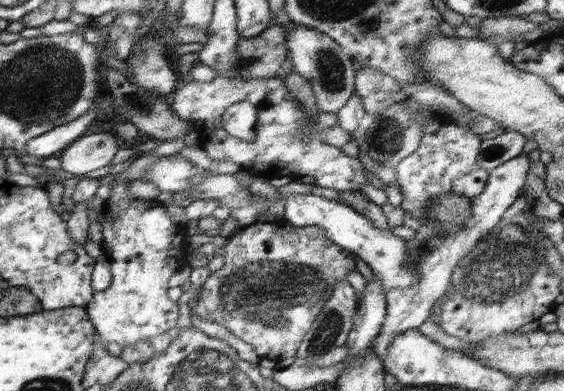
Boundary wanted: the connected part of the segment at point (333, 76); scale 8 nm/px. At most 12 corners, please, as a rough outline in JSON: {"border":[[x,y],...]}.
{"border":[[298,23],[288,60],[310,82],[318,112],[338,114],[355,91],[354,60]]}

